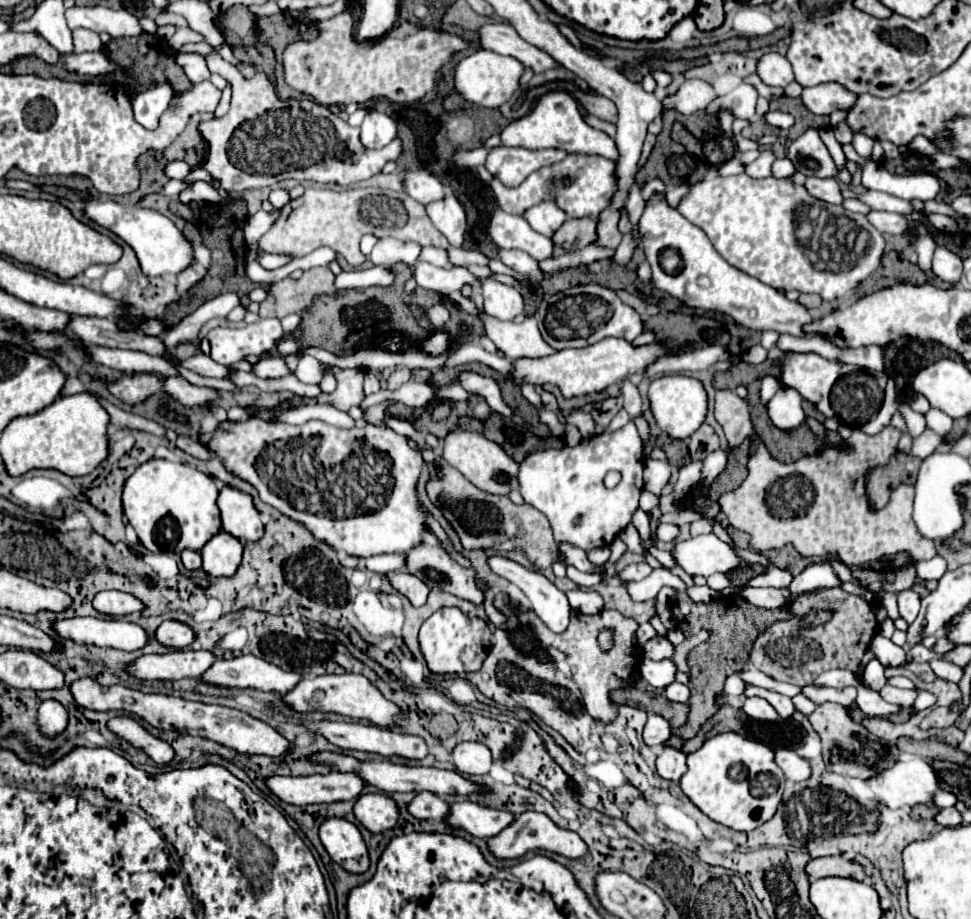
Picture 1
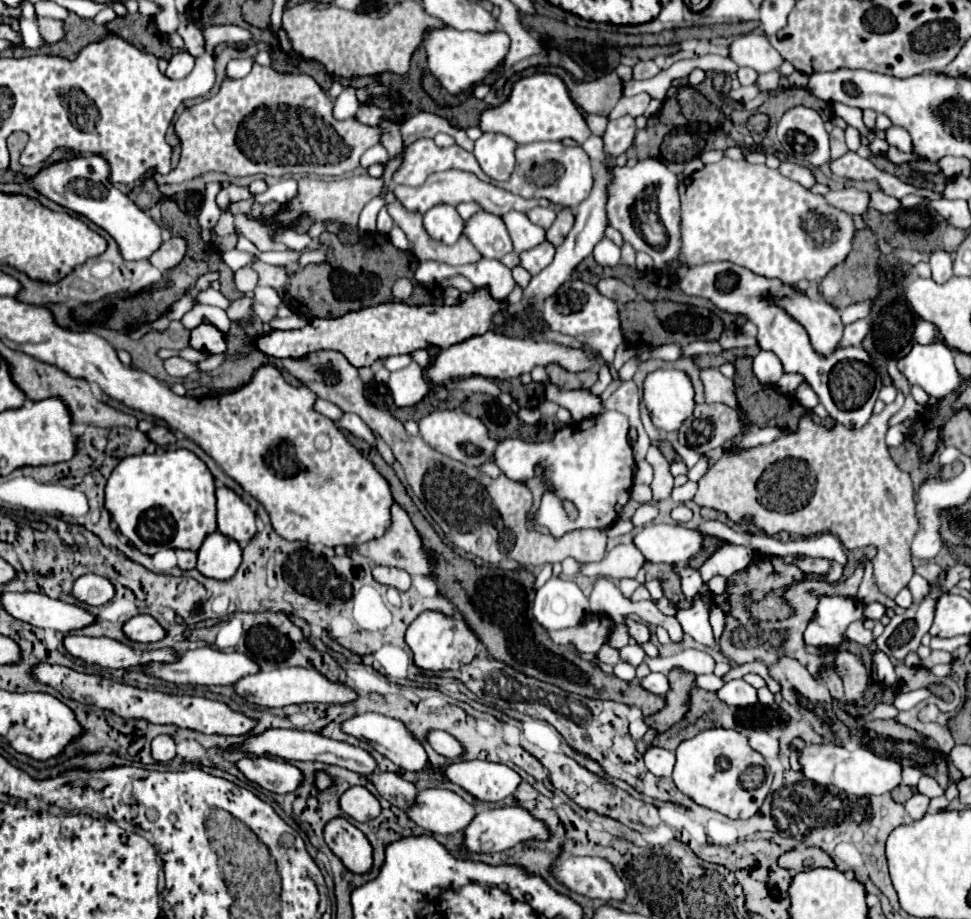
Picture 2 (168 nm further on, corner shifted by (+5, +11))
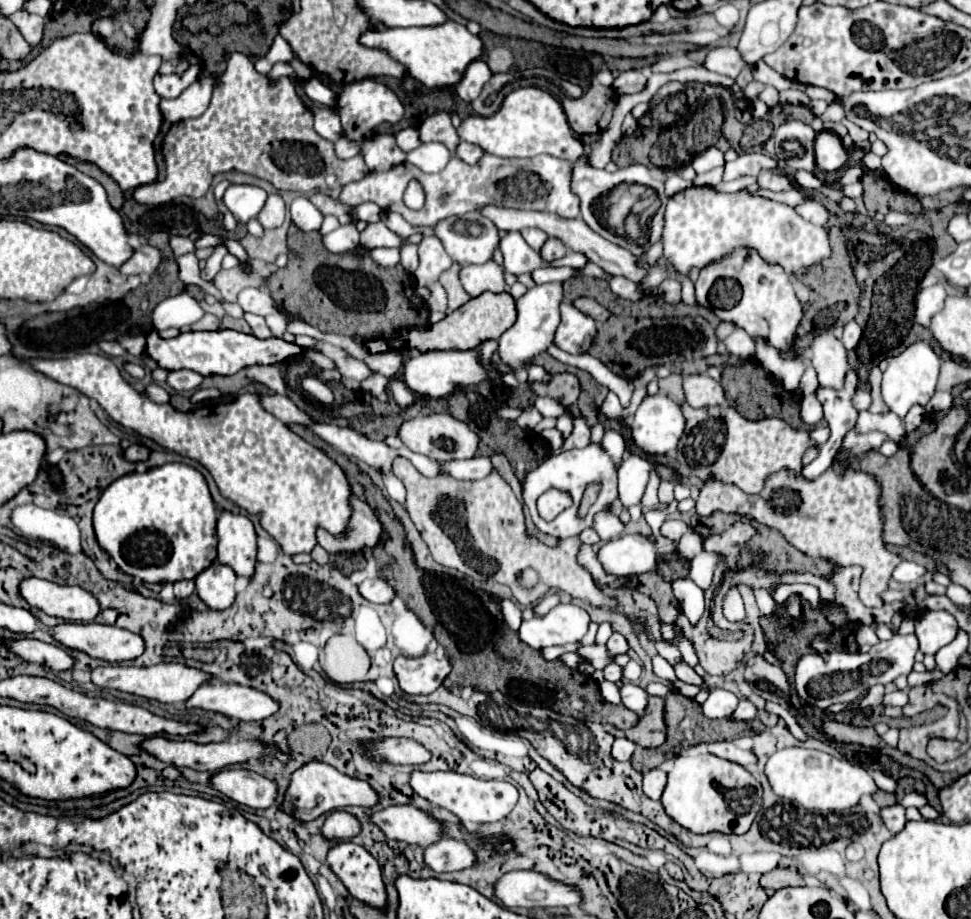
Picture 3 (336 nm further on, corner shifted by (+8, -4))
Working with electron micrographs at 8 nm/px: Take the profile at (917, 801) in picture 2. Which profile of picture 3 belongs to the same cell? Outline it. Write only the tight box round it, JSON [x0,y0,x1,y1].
[881,804,907,834]

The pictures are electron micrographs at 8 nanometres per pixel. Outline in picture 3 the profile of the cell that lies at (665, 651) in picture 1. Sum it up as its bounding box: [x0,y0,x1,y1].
[607,632,629,656]

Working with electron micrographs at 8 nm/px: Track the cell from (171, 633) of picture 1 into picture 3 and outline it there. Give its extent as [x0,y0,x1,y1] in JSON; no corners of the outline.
[53,624,143,662]

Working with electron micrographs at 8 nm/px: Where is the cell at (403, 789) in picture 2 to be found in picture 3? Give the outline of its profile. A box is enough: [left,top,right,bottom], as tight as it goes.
[283,762,381,822]

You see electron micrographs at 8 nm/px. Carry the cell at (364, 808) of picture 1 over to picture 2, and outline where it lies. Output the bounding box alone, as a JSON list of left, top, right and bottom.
[340,787,380,821]

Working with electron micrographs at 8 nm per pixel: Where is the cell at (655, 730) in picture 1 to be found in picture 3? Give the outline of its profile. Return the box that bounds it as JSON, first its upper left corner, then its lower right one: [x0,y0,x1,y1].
[611,738,635,760]

